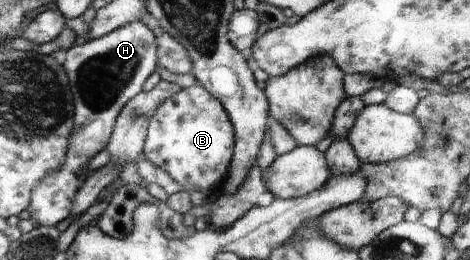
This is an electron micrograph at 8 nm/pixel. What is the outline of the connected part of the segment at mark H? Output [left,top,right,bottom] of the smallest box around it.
[28,21,158,227]

